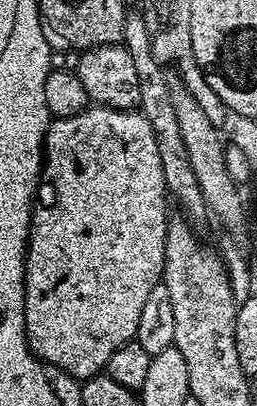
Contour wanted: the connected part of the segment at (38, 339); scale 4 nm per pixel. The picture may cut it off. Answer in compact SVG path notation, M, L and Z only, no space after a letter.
M88 106L75 116L51 119L46 129L42 174L38 178L38 190L30 214L30 239L26 246L26 340L30 343L30 351L43 365L72 374L85 382L105 369L108 358L112 358L120 346L131 343L137 337L144 301L148 299L152 286L162 280L168 223L166 204L168 193L164 182L164 166L160 166L160 149L156 147L156 134L152 134L152 126L148 126L141 111Z

